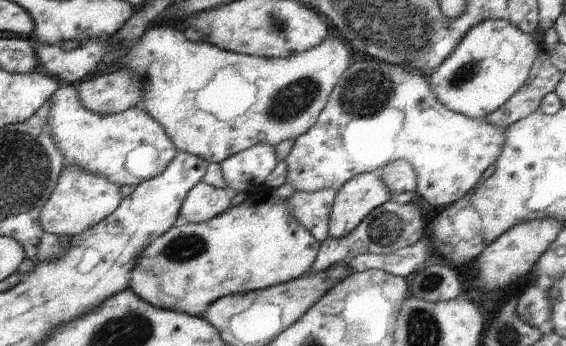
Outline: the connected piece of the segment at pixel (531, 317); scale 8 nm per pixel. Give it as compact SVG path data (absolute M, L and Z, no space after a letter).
M534 282L526 287L526 291L517 299L516 313L524 323L532 327L544 329L550 320L550 297L546 290L539 289Z

